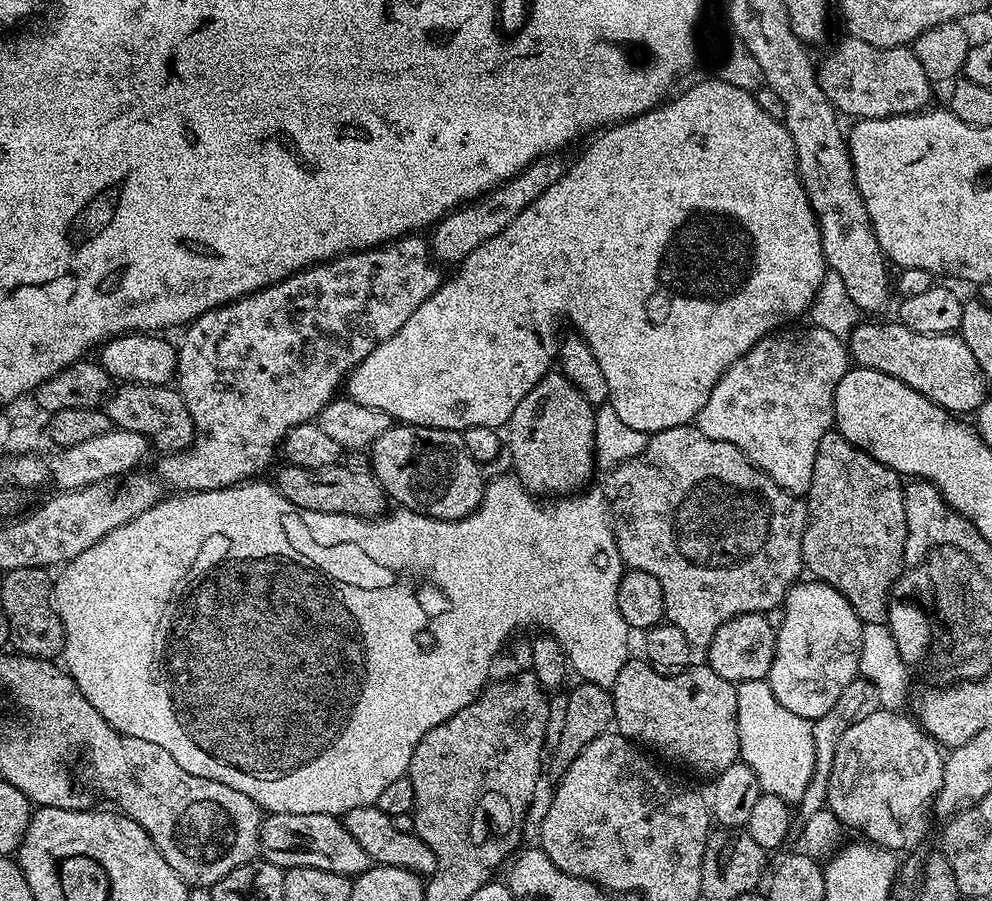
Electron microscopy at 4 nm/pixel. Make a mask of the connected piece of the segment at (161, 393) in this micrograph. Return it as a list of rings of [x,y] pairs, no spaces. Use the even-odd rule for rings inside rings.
[[[127,382],[121,383],[119,387],[120,389],[116,388],[102,404],[104,412],[115,427],[142,434],[149,445],[155,451],[157,448],[157,453],[160,454],[182,452],[192,445],[192,440],[197,435],[196,427],[190,410],[186,410],[186,402],[175,387],[167,384],[129,384]]]

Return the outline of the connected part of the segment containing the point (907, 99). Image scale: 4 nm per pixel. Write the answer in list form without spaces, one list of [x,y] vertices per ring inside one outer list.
[[[851,35],[845,39],[838,41],[825,54],[824,61],[819,61],[816,70],[816,77],[826,98],[841,117],[873,120],[901,116],[923,112],[933,103],[934,82],[926,70],[922,70],[922,62],[918,62],[911,47],[879,48]]]

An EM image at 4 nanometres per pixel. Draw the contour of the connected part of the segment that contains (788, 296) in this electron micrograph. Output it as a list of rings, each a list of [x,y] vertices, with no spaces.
[[[719,78],[704,80],[701,84],[692,84],[681,96],[675,96],[665,99],[657,104],[656,107],[651,108],[650,111],[643,112],[641,116],[637,116],[634,120],[625,120],[603,129],[595,137],[597,140],[573,164],[569,163],[565,167],[562,178],[558,178],[558,182],[554,182],[554,186],[550,186],[550,190],[538,194],[538,198],[534,198],[534,202],[530,202],[516,215],[514,222],[510,222],[501,232],[494,234],[494,238],[486,238],[486,242],[482,242],[482,246],[478,246],[478,250],[474,250],[464,260],[459,261],[457,268],[460,269],[449,280],[447,277],[441,283],[440,289],[434,294],[430,294],[430,298],[426,298],[426,302],[422,302],[422,306],[418,306],[418,310],[414,310],[414,314],[410,314],[410,318],[406,318],[406,322],[402,322],[402,330],[398,330],[398,334],[386,338],[386,342],[378,345],[347,377],[347,399],[358,402],[362,406],[370,406],[374,410],[382,410],[386,414],[390,414],[393,421],[402,424],[417,424],[427,428],[449,428],[458,433],[463,433],[465,428],[473,428],[474,426],[490,426],[491,428],[499,429],[501,426],[507,425],[510,414],[514,414],[514,406],[518,406],[518,402],[522,402],[522,398],[526,398],[526,394],[530,394],[530,390],[534,390],[534,386],[553,367],[554,361],[558,356],[558,349],[562,343],[560,323],[563,320],[569,320],[576,327],[573,329],[590,346],[594,358],[598,358],[598,366],[602,366],[602,374],[606,374],[608,404],[616,411],[618,418],[622,418],[622,422],[626,422],[626,426],[630,426],[633,430],[638,430],[645,434],[651,434],[661,432],[667,428],[673,428],[674,426],[692,424],[696,419],[696,415],[702,410],[702,406],[706,406],[706,398],[710,398],[710,390],[714,390],[714,386],[720,381],[722,374],[739,356],[749,352],[764,336],[768,336],[781,326],[795,321],[792,320],[795,316],[802,315],[803,317],[809,311],[816,291],[823,280],[826,265],[824,263],[822,242],[820,241],[820,222],[806,198],[804,187],[800,185],[800,175],[796,172],[794,142],[783,123],[770,118],[770,114],[766,114],[766,110],[762,110],[762,106],[758,106],[753,93],[746,90],[738,90],[738,86],[730,86],[730,82]]]

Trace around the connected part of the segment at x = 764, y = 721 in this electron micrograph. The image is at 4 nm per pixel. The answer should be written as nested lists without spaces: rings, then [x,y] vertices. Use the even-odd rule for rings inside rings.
[[[742,680],[736,684],[736,721],[740,739],[739,759],[754,770],[761,793],[769,792],[789,802],[799,802],[806,794],[814,766],[813,721],[798,718],[770,690],[767,680]]]

